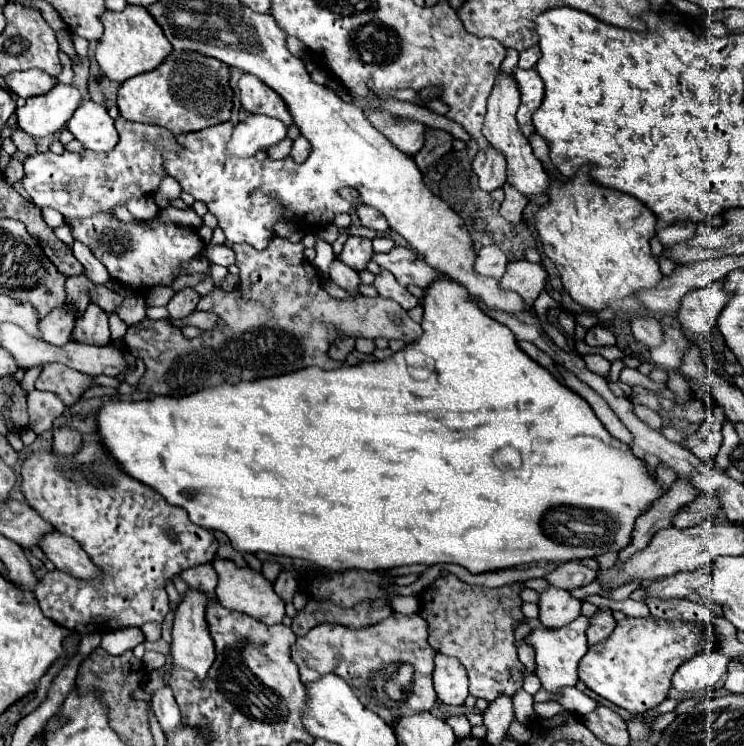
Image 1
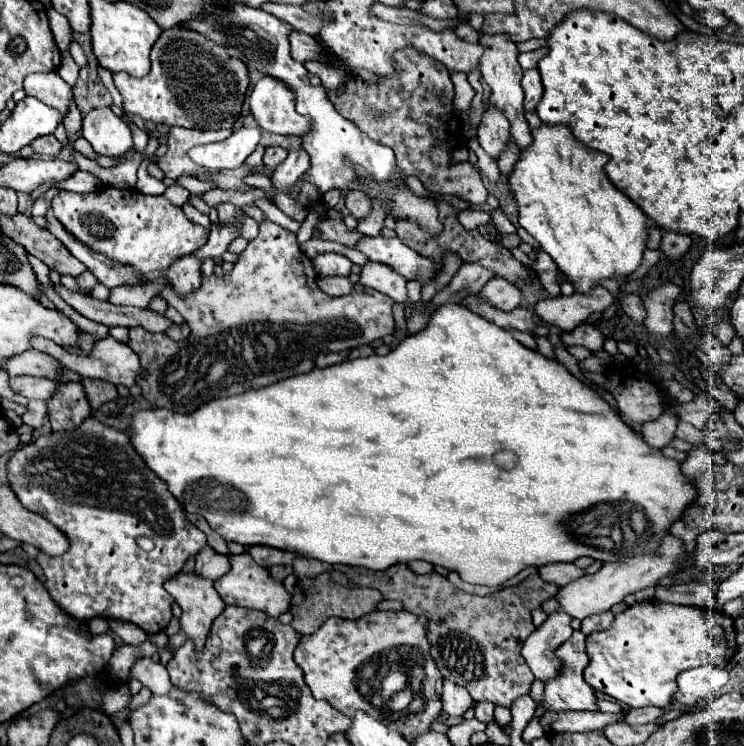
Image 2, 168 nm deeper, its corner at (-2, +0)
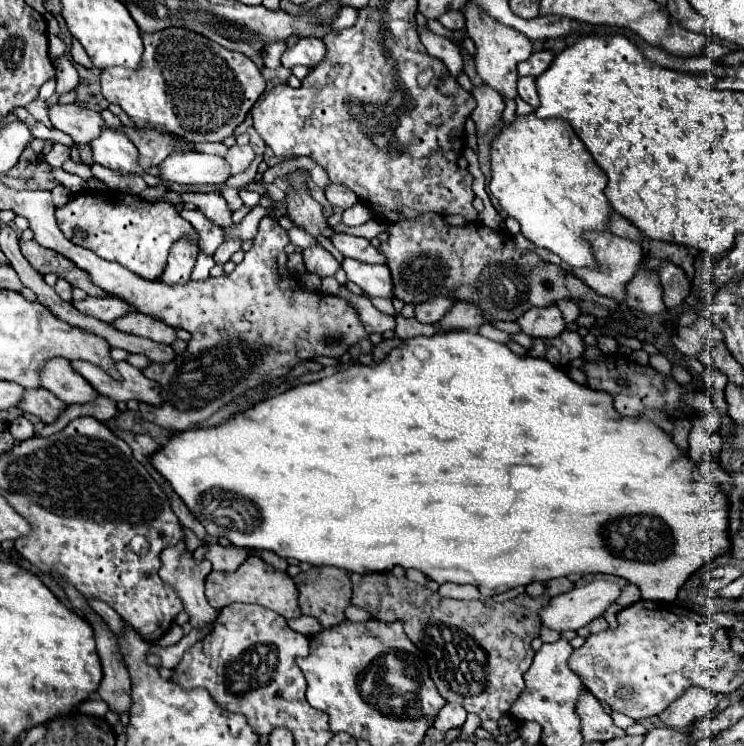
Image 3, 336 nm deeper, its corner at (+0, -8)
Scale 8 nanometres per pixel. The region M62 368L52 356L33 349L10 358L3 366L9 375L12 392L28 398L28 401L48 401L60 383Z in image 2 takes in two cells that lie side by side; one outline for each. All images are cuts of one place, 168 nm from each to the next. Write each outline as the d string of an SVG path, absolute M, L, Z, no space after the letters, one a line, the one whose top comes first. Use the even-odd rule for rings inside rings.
M28 349L18 356L10 358L3 366L9 377L14 376L36 376L48 378L53 382L60 382L62 374L62 364L52 356L40 350Z
M14 376L9 377L9 385L12 392L32 400L48 401L56 391L58 383L36 376Z

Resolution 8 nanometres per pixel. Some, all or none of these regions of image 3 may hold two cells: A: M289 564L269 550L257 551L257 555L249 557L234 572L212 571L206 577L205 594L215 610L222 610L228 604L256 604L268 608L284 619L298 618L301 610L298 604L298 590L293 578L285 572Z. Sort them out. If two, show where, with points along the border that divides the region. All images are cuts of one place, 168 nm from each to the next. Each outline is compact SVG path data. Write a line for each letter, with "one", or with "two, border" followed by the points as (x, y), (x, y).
A: two, border (256, 555), (275, 569), (284, 572)

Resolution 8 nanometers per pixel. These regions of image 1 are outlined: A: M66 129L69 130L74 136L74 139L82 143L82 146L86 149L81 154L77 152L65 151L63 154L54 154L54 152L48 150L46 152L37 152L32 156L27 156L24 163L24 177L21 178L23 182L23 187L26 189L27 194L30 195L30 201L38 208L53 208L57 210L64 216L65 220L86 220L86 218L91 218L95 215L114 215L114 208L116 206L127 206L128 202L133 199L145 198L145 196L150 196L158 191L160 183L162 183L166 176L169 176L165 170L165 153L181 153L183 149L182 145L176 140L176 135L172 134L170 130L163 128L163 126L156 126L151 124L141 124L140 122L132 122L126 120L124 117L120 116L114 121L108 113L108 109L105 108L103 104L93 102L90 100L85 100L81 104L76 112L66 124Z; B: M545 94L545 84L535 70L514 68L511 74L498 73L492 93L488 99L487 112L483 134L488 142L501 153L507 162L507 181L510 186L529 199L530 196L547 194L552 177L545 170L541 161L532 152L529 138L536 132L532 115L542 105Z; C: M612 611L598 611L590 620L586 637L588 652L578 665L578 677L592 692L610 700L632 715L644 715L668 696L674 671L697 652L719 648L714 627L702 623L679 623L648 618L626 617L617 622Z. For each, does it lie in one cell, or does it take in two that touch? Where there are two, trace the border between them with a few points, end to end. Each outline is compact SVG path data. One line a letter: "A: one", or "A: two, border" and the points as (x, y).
A: two, border (115, 121), (114, 127), (118, 138), (111, 149), (108, 151), (86, 149)
B: two, border (511, 74), (520, 97), (515, 117), (521, 133), (527, 139)
C: two, border (617, 622), (606, 639), (589, 647)

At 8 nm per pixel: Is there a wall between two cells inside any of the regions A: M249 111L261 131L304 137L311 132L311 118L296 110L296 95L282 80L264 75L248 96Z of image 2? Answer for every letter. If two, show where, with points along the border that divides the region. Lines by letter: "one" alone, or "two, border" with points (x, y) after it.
A: one

